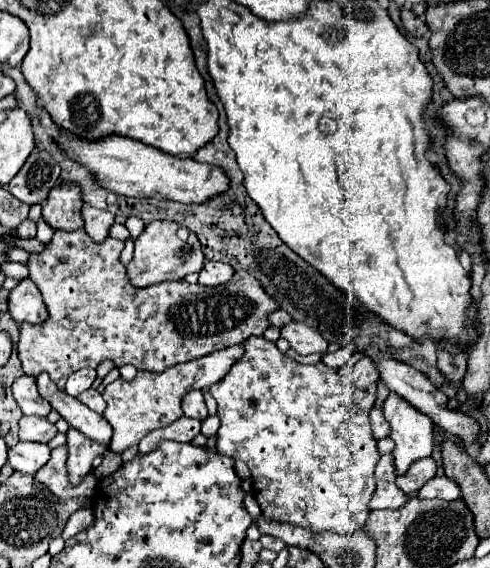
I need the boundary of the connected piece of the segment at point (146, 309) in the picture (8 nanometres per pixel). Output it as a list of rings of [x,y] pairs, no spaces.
[[[85,230],[75,232],[55,232],[49,244],[43,244],[41,252],[29,254],[29,278],[37,284],[49,318],[41,324],[19,324],[19,360],[25,374],[39,376],[47,372],[51,380],[69,378],[71,372],[79,368],[97,368],[101,360],[109,358],[115,366],[133,364],[137,370],[163,372],[179,362],[189,362],[203,358],[215,350],[223,350],[241,344],[249,336],[261,336],[267,328],[267,314],[277,310],[275,300],[265,294],[259,280],[247,272],[235,272],[231,282],[215,288],[205,288],[201,284],[189,284],[185,280],[161,282],[149,288],[135,288],[127,282],[125,266],[119,262],[119,254],[125,248],[123,240],[107,236],[103,242],[93,242]]]

